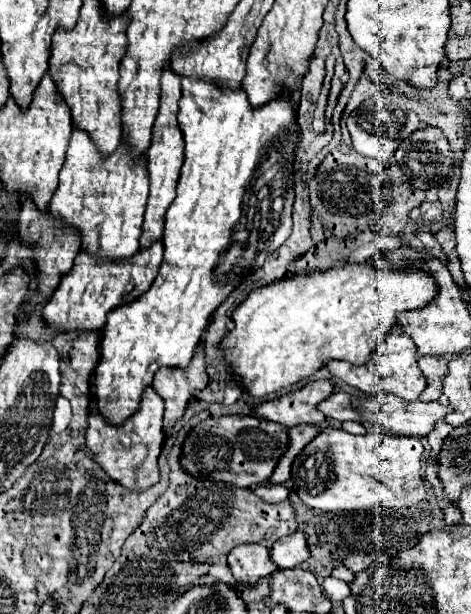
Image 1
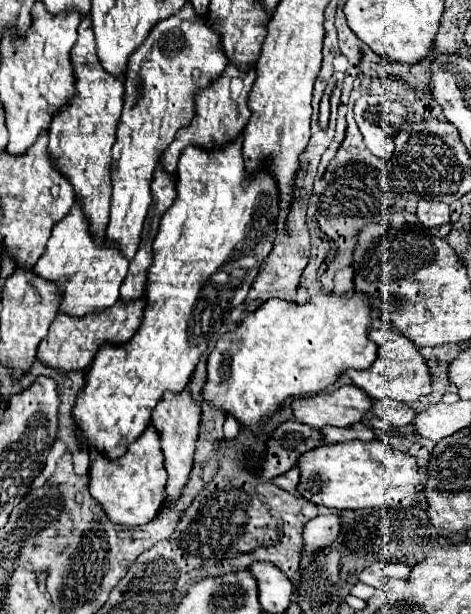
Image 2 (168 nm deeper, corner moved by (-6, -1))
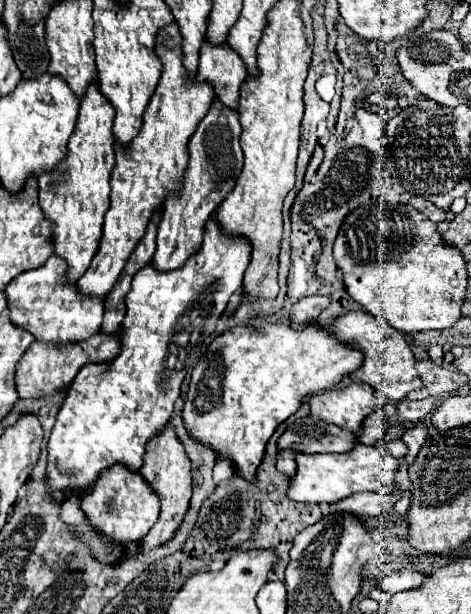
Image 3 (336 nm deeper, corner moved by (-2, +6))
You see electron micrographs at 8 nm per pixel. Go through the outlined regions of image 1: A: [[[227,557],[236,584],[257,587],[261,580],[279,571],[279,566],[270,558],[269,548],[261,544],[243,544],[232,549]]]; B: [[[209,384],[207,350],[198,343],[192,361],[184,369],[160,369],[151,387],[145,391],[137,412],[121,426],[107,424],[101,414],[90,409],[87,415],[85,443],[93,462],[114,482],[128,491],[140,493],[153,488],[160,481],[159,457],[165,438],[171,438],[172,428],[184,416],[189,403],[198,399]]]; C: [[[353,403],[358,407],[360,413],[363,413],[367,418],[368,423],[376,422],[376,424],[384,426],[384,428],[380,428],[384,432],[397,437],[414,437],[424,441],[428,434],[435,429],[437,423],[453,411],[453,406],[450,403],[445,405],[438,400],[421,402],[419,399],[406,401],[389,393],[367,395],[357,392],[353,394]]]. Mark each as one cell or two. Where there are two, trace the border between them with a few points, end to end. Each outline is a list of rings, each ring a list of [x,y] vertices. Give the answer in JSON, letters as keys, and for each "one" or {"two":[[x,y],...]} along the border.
{"A":"one","B":{"two":[[151,387],[163,402],[162,430],[165,437]]},"C":"one"}

